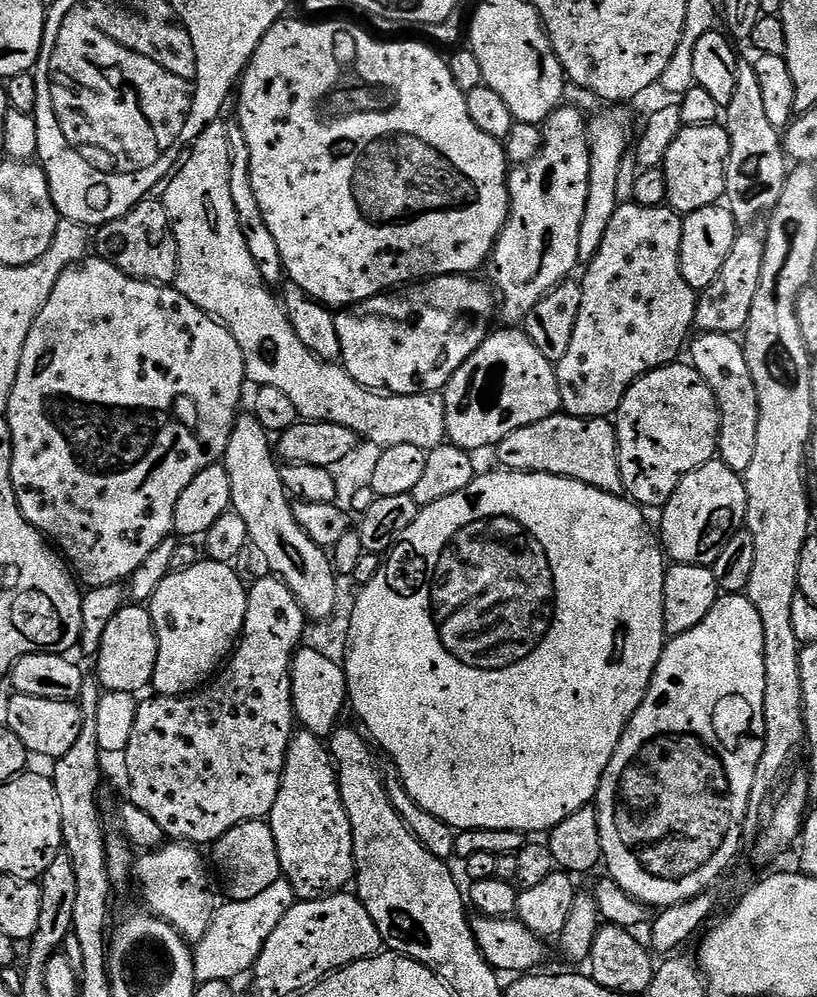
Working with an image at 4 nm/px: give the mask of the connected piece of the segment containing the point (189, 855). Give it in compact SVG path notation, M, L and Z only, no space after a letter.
M168 842L163 848L148 850L135 861L134 880L140 883L140 896L149 913L165 920L183 940L195 942L206 934L218 907L212 893L209 861L200 857L201 849L183 842Z

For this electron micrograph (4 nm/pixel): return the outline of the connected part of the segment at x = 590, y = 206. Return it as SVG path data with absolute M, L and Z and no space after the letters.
M612 106L609 112L601 111L599 114L601 116L591 117L589 126L588 126L588 134L590 137L590 143L592 146L592 161L590 162L590 194L586 198L586 214L582 218L582 234L578 234L578 254L580 255L580 264L586 266L589 264L594 258L594 254L598 254L598 246L602 246L602 238L606 238L606 229L610 227L610 218L614 218L614 214L616 213L618 205L621 203L622 197L620 197L620 171L623 170L624 164L624 155L629 155L630 152L630 140L628 144L628 112L627 107L624 106Z

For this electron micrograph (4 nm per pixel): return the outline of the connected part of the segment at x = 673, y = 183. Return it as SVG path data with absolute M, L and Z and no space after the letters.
M694 124L681 128L678 138L670 142L662 165L666 178L667 207L681 214L719 205L728 187L730 138L727 127L715 124Z

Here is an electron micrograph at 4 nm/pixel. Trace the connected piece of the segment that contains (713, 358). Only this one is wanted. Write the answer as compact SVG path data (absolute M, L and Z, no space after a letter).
M702 332L691 341L690 352L691 348L690 363L698 370L698 374L702 374L706 386L710 386L720 411L720 433L716 447L718 458L723 464L730 466L730 470L743 474L746 466L750 466L754 458L754 449L758 442L758 418L760 417L758 390L754 390L754 378L750 374L750 366L746 366L744 345L735 335L726 332Z

